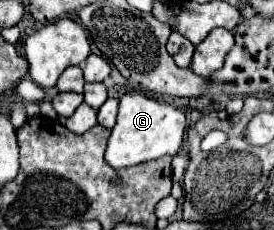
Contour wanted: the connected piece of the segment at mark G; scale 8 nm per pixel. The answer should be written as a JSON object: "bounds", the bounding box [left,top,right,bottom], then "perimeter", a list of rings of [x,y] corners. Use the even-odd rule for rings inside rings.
{"bounds":[105,93,185,169],"perimeter":[[[125,93],[119,99],[117,125],[111,131],[109,145],[105,151],[105,161],[113,169],[139,165],[163,155],[175,155],[183,143],[185,133],[185,113],[180,108],[167,103],[159,103],[143,93]]]}

